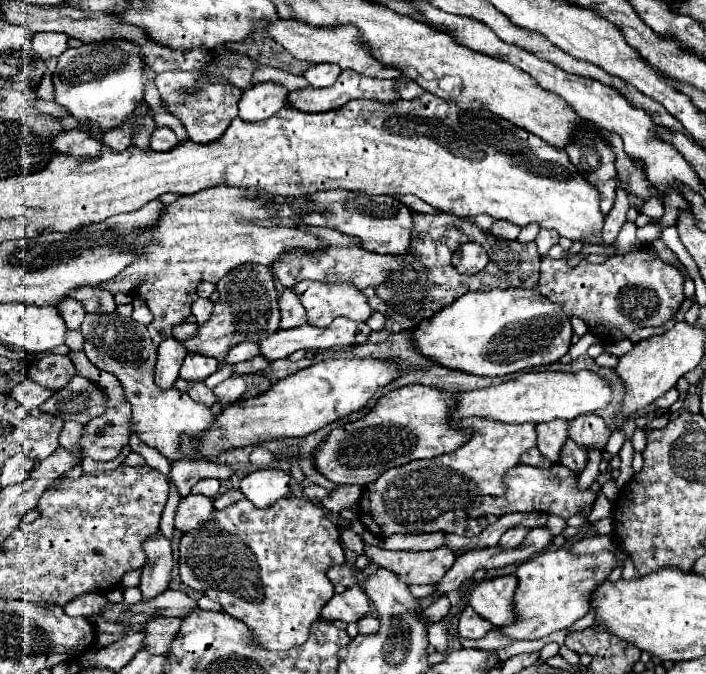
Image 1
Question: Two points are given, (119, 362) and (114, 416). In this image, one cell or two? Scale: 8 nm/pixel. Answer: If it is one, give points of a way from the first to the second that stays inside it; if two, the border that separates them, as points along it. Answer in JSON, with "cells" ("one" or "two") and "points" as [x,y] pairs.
{"cells":"two","points":[[83,351],[96,368],[115,374],[115,377],[122,383],[127,401],[131,406],[131,433]]}

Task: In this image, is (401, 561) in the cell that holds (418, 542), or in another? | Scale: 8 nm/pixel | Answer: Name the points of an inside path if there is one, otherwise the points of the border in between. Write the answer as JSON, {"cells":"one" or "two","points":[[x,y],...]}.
{"cells":"two","points":[[378,546],[389,551],[414,552],[437,550],[438,548],[444,546]]}

